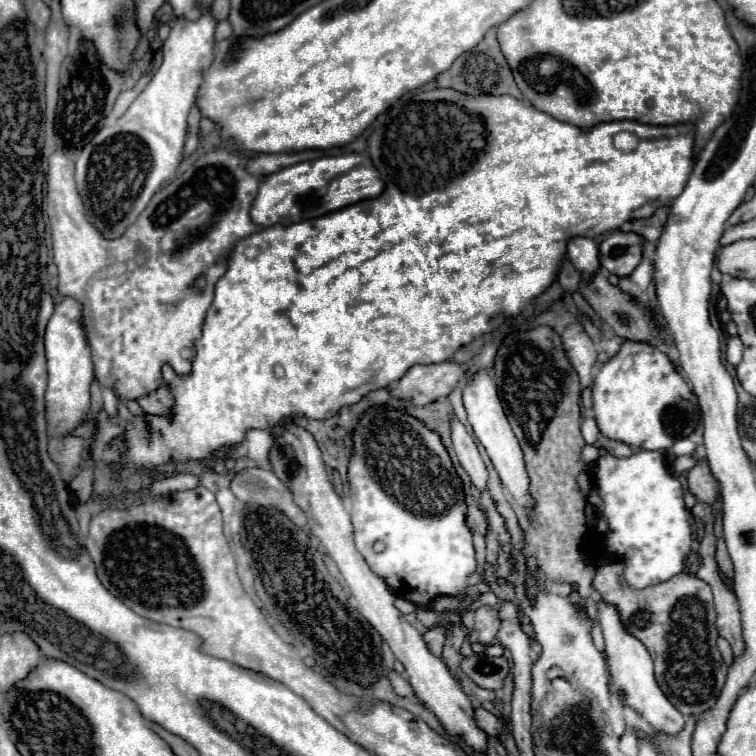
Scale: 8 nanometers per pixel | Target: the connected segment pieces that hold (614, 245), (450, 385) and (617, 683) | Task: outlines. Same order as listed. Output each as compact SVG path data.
M613 231L609 233L603 243L599 245L599 259L601 267L605 267L609 273L615 273L619 277L627 277L633 273L633 269L641 263L643 259L643 247L645 247L645 237L629 231Z
M443 361L437 365L413 365L391 389L395 397L413 397L415 405L427 405L441 397L447 397L465 371L455 361Z
M599 601L597 611L599 611L599 623L601 623L601 629L603 629L603 637L605 637L605 653L609 657L609 671L611 671L609 687L611 687L611 691L615 695L619 695L623 705L635 709L659 733L671 733L673 735L673 733L681 731L683 725L685 725L685 715L681 715L671 705L671 701L663 695L663 691L659 689L655 675L653 675L653 661L651 661L647 647L637 637L633 637L631 633L625 631L615 605Z

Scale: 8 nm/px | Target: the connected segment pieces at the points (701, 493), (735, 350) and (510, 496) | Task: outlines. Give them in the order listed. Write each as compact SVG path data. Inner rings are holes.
M699 459L697 465L687 473L687 483L691 493L697 497L697 501L709 503L709 505L717 501L719 481L713 477L707 459Z
M727 337L727 361L731 365L737 365L743 355L743 343L739 337Z
M481 369L473 377L473 381L465 387L463 403L465 403L467 417L469 417L469 423L473 427L473 433L477 435L481 445L487 449L492 464L497 469L497 473L499 473L502 489L507 500L510 503L515 501L515 507L517 507L521 517L531 519L533 517L533 509L535 509L535 499L529 493L529 475L527 475L527 469L525 469L523 451L521 451L521 445L519 445L519 441L517 441L509 421L507 421L507 415L503 411L499 395L497 395L497 387L495 387L491 375L485 369Z

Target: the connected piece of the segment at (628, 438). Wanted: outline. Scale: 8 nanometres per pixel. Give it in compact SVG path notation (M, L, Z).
M625 341L593 383L593 413L605 437L627 445L659 451L697 429L695 393L689 389L673 361L649 343Z

